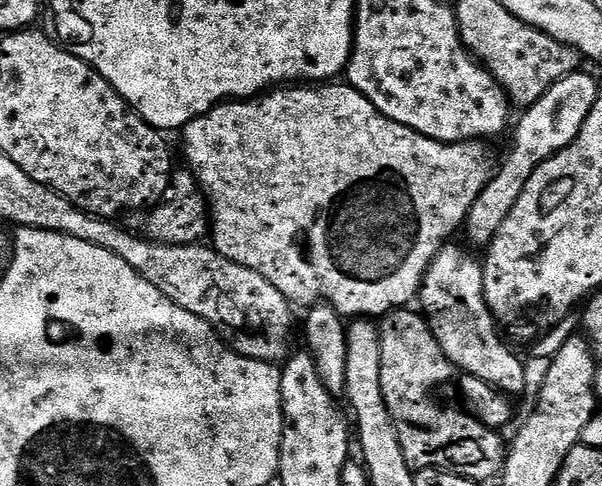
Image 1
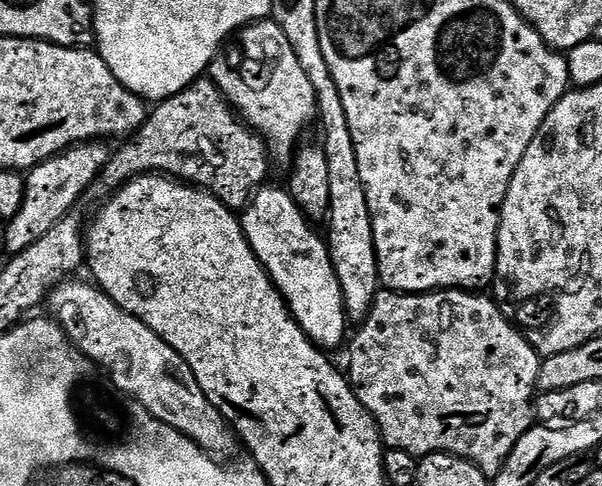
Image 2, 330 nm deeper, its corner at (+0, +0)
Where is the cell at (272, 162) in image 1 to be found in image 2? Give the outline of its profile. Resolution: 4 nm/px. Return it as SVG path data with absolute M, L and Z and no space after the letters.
M272 19L245 24L238 39L240 57L231 64L224 54L217 54L212 60L210 79L219 86L236 115L264 139L269 157L273 161L291 161L301 143L300 135L318 120L314 86L310 86L310 78L306 78L290 41L282 34L282 26Z

